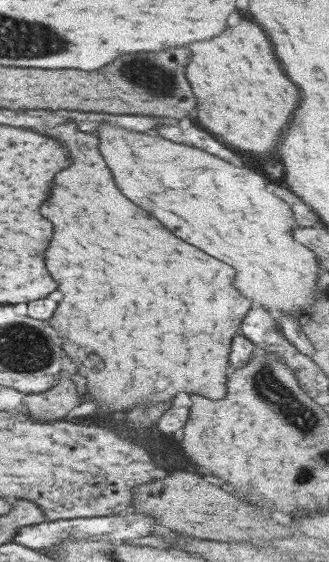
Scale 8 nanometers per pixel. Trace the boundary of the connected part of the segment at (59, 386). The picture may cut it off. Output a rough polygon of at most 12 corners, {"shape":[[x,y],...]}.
{"shape":[[67,371],[48,390],[22,395],[34,420],[66,418],[80,404]]}

